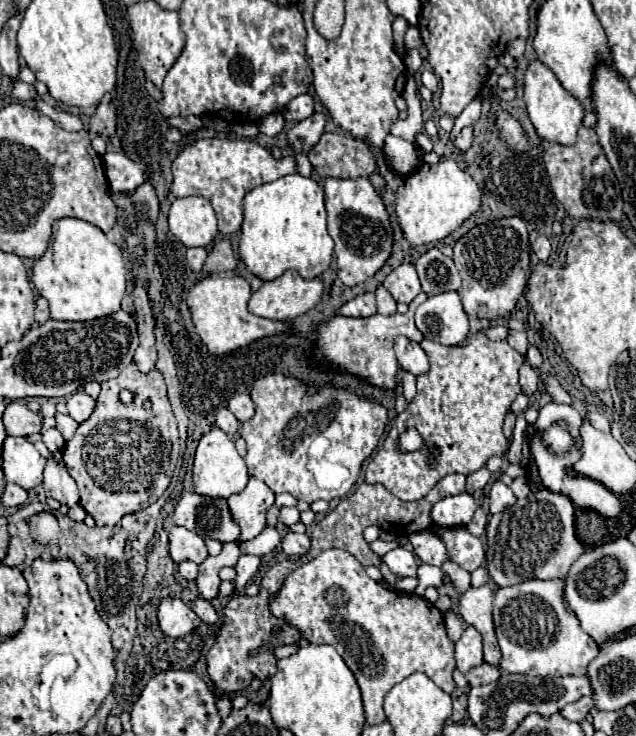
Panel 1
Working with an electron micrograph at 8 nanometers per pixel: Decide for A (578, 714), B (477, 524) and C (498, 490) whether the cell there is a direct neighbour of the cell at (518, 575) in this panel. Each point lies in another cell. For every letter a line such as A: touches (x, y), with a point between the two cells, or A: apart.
A: apart
B: touches (486, 526)
C: touches (504, 509)

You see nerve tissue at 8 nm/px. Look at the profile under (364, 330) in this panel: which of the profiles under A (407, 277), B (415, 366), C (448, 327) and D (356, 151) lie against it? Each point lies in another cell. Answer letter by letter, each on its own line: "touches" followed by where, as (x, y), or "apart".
A: touches (414, 297)
B: touches (394, 352)
C: touches (414, 318)
D: apart

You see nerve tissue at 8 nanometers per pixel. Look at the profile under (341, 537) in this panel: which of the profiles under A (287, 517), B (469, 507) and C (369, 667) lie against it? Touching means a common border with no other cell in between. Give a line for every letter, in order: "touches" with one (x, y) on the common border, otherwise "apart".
A: apart
B: touches (438, 501)
C: touches (341, 549)

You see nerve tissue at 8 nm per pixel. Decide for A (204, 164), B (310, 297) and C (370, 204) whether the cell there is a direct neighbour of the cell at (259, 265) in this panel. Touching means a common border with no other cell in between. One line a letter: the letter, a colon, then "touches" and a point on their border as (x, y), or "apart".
A: touches (257, 187)
B: touches (293, 271)
C: touches (326, 220)

